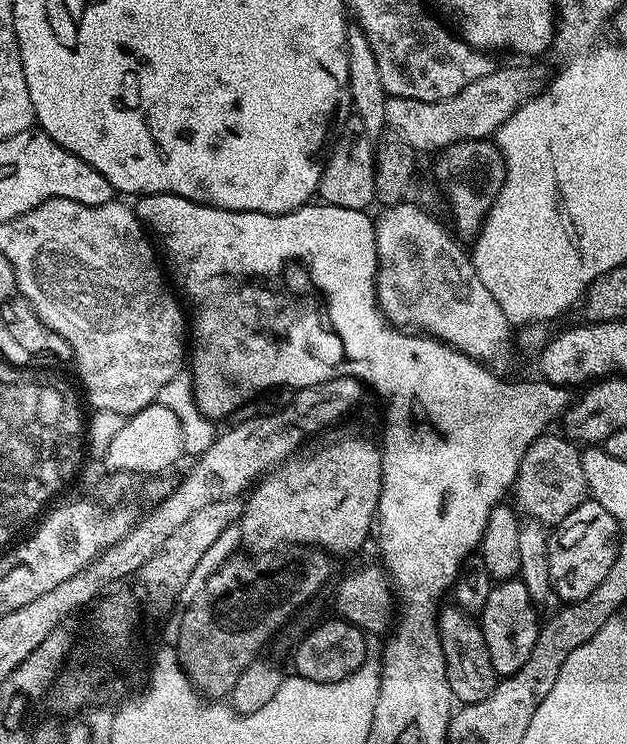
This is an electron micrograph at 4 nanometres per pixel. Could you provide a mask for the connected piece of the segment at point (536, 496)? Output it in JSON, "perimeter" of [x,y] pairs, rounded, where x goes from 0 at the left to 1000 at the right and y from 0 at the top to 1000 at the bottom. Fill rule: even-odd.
{"perimeter":[[[898,585],[858,586],[839,605],[826,626],[820,652],[820,677],[831,690],[842,692],[844,700],[863,707],[885,707],[920,683],[938,667],[935,637],[928,637],[927,603]]]}

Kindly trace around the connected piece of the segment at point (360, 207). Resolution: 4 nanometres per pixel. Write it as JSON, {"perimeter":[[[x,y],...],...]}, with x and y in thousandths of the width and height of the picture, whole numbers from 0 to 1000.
{"perimeter":[[[565,153],[557,155],[557,161],[550,164],[549,173],[544,175],[536,195],[533,194],[534,188],[528,195],[530,206],[526,199],[514,220],[509,267],[526,277],[545,277],[552,282],[577,285],[592,281],[600,267],[596,234],[603,204],[596,198],[595,184],[589,183],[584,175],[581,161]]]}

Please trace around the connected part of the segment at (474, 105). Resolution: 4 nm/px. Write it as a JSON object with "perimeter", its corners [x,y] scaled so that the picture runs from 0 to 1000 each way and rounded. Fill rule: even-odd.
{"perimeter":[[[793,89],[775,105],[762,105],[762,110],[750,110],[743,121],[730,121],[724,132],[711,132],[699,137],[667,137],[660,132],[620,129],[616,137],[616,168],[624,176],[635,179],[665,206],[700,206],[721,194],[738,188],[772,188],[783,184],[796,172],[804,171],[809,161],[829,148],[829,141],[841,140],[850,129],[863,122],[861,102],[848,91],[804,91]]]}

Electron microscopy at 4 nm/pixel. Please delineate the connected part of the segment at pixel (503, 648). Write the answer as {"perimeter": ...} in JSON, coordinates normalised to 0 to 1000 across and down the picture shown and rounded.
{"perimeter":[[[828,777],[786,784],[781,804],[775,804],[775,815],[762,825],[762,837],[769,858],[775,858],[775,874],[781,874],[781,890],[788,890],[793,910],[818,909],[833,901],[839,884],[845,884],[845,874],[852,874],[864,837],[863,829],[855,829],[855,820],[856,813]]]}

